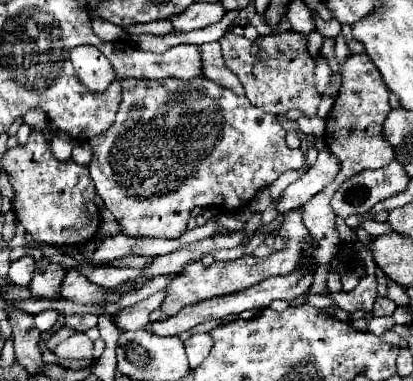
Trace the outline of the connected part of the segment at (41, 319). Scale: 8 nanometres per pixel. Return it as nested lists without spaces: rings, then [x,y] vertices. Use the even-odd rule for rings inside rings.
[[[43,311],[43,313],[35,315],[35,327],[37,327],[41,333],[51,331],[51,329],[55,327],[57,319],[59,319],[59,313],[57,313],[57,311]]]

